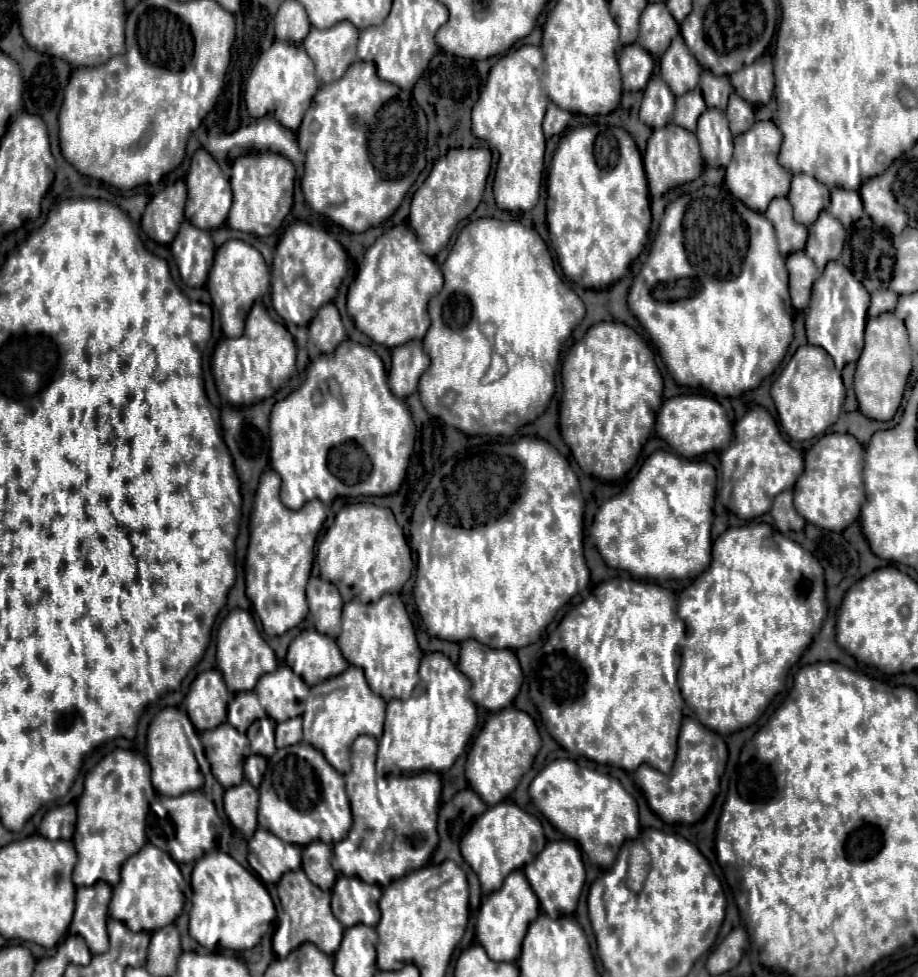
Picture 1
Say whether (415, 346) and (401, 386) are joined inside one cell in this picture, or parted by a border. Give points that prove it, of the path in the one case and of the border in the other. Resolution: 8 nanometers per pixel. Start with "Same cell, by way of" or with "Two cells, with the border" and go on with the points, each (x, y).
Same cell, by way of (415, 370), (408, 388)

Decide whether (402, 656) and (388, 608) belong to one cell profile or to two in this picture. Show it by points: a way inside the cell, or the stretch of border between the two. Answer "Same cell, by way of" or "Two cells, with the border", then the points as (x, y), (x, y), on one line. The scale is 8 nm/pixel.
Same cell, by way of (390, 631)

